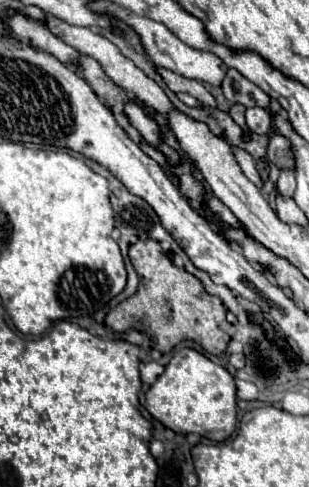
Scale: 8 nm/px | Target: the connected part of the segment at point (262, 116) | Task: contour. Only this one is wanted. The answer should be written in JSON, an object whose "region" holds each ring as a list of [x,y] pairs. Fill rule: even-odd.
{"region":[[[262,107],[246,109],[246,125],[256,135],[268,135],[270,131],[270,115]]]}

